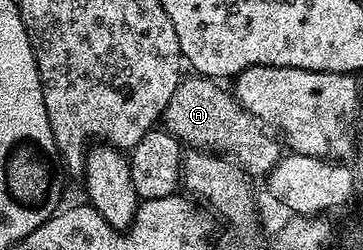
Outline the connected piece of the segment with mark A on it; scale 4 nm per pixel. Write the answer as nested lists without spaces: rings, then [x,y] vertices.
[[[182,76],[181,82],[175,87],[175,95],[171,95],[171,103],[167,103],[165,108],[165,132],[190,150],[208,151],[232,159],[253,179],[268,178],[269,172],[282,159],[282,142],[260,121],[254,119],[226,86],[224,89],[221,85],[224,84],[211,77]]]

